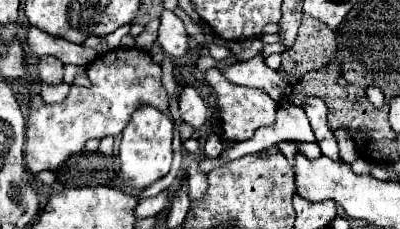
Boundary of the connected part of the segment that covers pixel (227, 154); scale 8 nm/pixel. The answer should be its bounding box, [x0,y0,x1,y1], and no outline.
[199,100,315,174]

